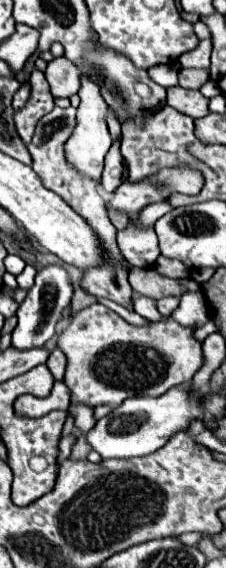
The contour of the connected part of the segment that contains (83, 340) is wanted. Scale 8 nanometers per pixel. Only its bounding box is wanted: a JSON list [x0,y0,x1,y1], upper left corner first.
[58,304,202,406]

